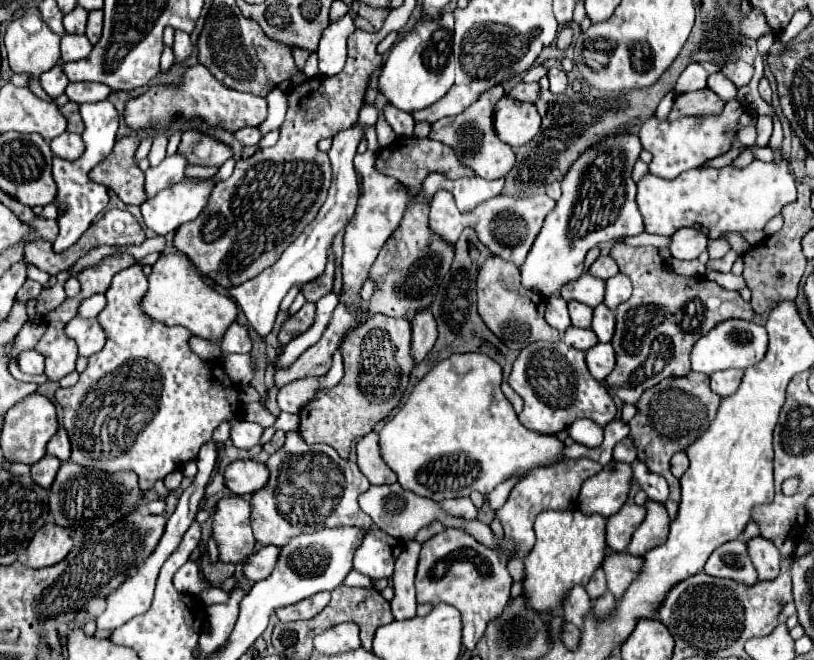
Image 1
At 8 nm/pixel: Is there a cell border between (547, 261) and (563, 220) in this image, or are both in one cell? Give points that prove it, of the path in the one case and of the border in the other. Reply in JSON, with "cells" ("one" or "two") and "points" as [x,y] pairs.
{"cells":"one","points":[[555,242]]}

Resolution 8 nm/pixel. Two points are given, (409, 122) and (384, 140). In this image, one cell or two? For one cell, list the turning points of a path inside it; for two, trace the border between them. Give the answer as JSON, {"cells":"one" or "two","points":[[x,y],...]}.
{"cells":"two","points":[[384,117],[387,120],[387,123],[389,123],[389,125],[391,125],[391,127],[393,128],[395,138]]}

